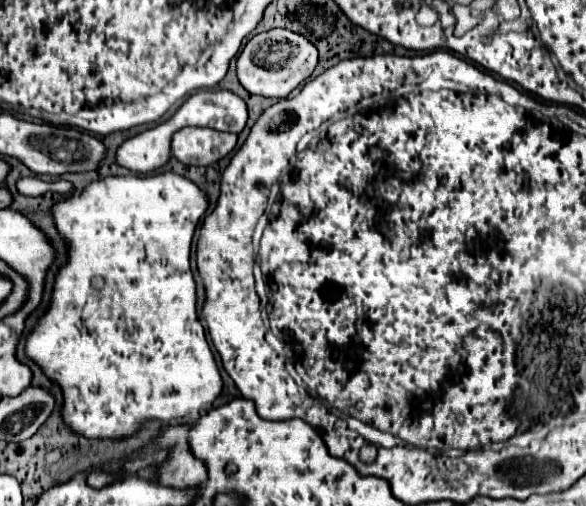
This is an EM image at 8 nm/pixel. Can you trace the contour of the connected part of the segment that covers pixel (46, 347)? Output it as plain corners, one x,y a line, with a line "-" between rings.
162,172
162,174
146,174
146,176
106,176
102,180
90,182
84,190
74,190
72,194
64,196
52,206
52,218
56,224
56,230
64,238
68,246
68,260
54,278
54,290
50,298
48,310
38,318
32,332
26,336
26,356
36,362
42,372
60,386
64,404
60,408
62,422
72,434
80,434
90,440
122,440
136,434
144,422
148,420
160,420
168,422
174,418
184,418
192,410
202,410
204,406
210,406
220,394
222,394
222,376
218,372
216,360
210,352
210,346
204,336
204,328
196,314
196,282
190,268
190,246
194,238
194,228
198,226
198,220
208,210
208,196
202,188
198,188
192,180
174,174
174,172

